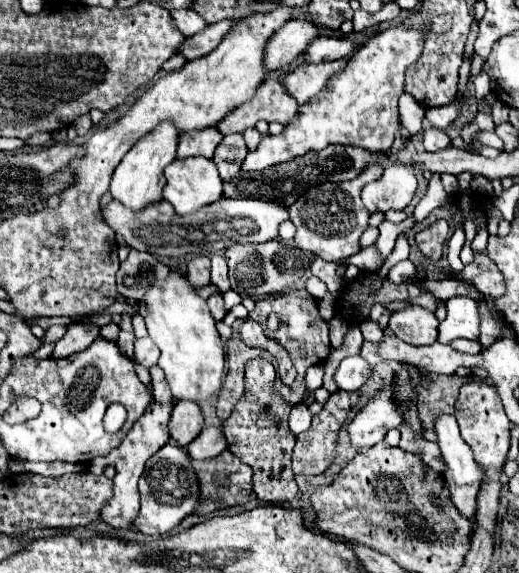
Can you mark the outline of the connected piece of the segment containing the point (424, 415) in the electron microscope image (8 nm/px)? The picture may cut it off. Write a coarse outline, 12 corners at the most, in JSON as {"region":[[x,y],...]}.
{"region":[[429,374],[417,410],[425,430],[437,414],[453,414],[459,388],[471,376]]}

